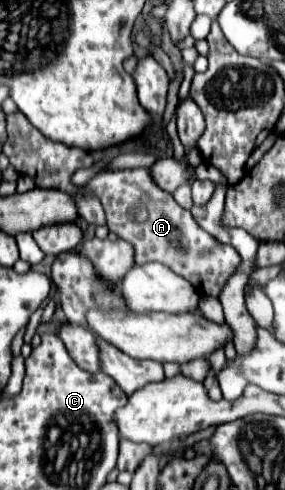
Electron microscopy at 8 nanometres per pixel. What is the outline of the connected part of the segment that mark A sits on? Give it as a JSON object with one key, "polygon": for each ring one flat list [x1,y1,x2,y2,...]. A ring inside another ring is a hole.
{"polygon":[[149,169,101,171,83,187,83,191,101,201,107,213,109,231,133,245,137,263,165,263,205,295,217,297,227,277,241,263,239,253,231,245,215,241,195,223,193,215,183,209,169,191,163,191,153,183]]}

